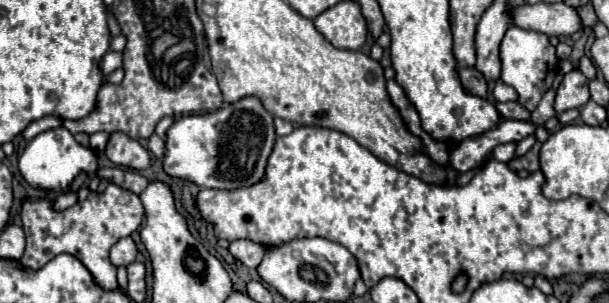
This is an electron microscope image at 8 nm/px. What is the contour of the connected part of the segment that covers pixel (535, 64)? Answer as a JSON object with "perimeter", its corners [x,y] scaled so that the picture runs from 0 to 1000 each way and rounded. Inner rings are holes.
{"perimeter":[[[837,86],[821,145],[821,198],[824,198],[821,264],[828,277],[841,284],[851,304],[851,337],[860,343],[860,356],[867,356],[867,370],[874,370],[883,350],[893,304],[903,297],[910,251],[913,251],[916,191],[913,191],[910,152],[900,139],[900,119],[877,106],[877,99]]]}

